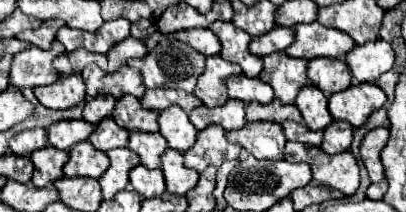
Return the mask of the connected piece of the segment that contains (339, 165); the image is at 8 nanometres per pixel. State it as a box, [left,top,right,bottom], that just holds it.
[285,142,359,196]

